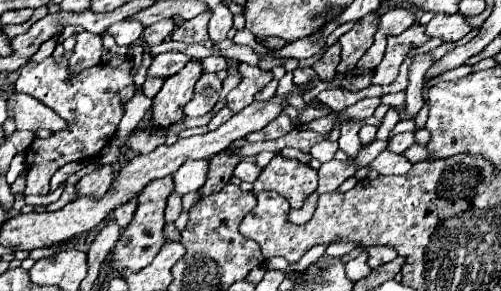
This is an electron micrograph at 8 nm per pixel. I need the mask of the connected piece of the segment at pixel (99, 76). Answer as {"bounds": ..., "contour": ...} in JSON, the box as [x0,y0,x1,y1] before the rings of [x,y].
{"bounds":[16,56,134,196],"contour":[[[48,56],[42,62],[28,62],[20,70],[20,78],[16,80],[16,92],[24,92],[54,112],[58,112],[66,124],[68,130],[54,132],[50,138],[34,140],[24,156],[26,156],[26,196],[28,194],[48,194],[50,192],[50,178],[58,168],[62,168],[68,162],[80,162],[90,160],[100,154],[100,150],[114,138],[114,132],[124,116],[124,104],[134,96],[134,82],[132,82],[132,64],[126,60],[118,68],[110,68],[104,64],[92,66],[84,72],[70,72],[68,60],[60,58],[54,60]]]}

